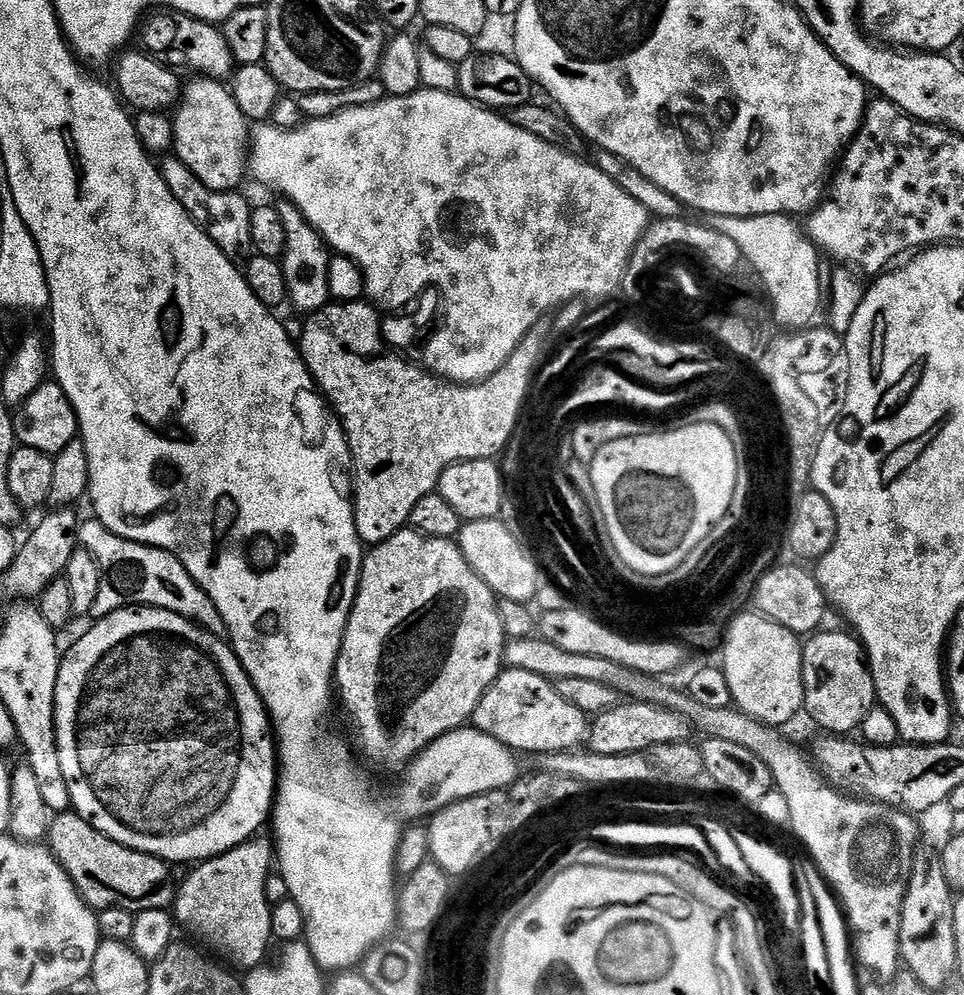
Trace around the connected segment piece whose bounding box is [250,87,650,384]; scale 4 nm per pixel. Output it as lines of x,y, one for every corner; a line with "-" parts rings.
421,87
419,92
411,92
409,96
388,96
377,104
347,108
321,120
309,119
298,128
269,127
262,129
257,136
255,133
251,143
251,175
256,175
258,183
284,196
280,198
287,203
298,206
304,217
320,231
320,237
333,253
350,258
364,271
367,295
373,296
371,299
377,305
385,304
390,311
401,312
404,316
416,316
425,300
444,315
441,328
432,328
429,332
424,328
412,328
407,332
404,344
409,348
407,359
413,364
453,382
474,384
495,376
530,334
530,328
547,314
546,308
569,299
569,296
609,293
615,297
628,272
628,263
632,256
634,260
644,233
650,227
648,211
638,206
638,202
634,202
634,198
630,198
630,194
626,194
626,190
615,184
595,163
583,164
579,155
571,154
565,147
536,138
534,134
511,125
504,114
485,112
475,100
456,92

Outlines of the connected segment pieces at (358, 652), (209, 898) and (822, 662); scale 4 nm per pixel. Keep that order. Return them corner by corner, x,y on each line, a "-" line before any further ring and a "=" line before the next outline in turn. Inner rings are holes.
401,530
386,542
375,545
364,557
364,565
360,571
360,588
356,592
356,605
352,608
344,631
344,641
340,647
340,657
336,660
334,673
339,703
340,700
344,703
345,710
352,715
352,720
356,723
361,750
376,764
389,764
392,768
398,767
399,764
408,766
436,740
447,735
448,732
465,727
471,721
474,710
487,694
488,688
499,678
505,667
505,647
501,601
492,591
492,587
470,566
456,540
430,538
415,530
=
248,841
212,860
199,863
184,884
181,883
177,889
174,905
174,916
179,925
182,923
196,933
209,938
214,947
244,967
244,970
261,967
265,963
268,946
274,938
271,930
272,903
266,894
266,886
274,872
276,850
271,841
258,841
=
817,631
803,641
804,708
818,727
828,734
852,734
877,703
872,669
868,666
863,644
855,635

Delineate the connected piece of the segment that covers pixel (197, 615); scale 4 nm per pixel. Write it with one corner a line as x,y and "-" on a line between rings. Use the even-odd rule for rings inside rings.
91,518
79,525
79,543
100,563
100,593
96,599
94,609
97,617
108,616
111,612
117,612
120,608
131,608
133,606
147,606
149,608
165,608
174,614
184,616
187,620
203,628
212,636
227,637
228,627
222,622
222,614
218,614
218,606
210,602
210,598
200,589
198,582
190,578
186,566
182,566
180,559
161,548
151,548
149,544
139,544
133,540
122,538
114,534
104,525
99,518

